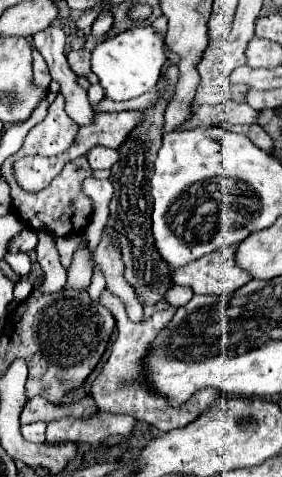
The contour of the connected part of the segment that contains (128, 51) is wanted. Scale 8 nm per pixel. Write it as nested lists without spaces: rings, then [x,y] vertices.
[[[135,26],[113,38],[105,38],[91,52],[91,70],[97,74],[99,84],[105,90],[105,98],[119,102],[153,90],[165,62],[167,54],[163,48],[163,40],[151,26]]]

